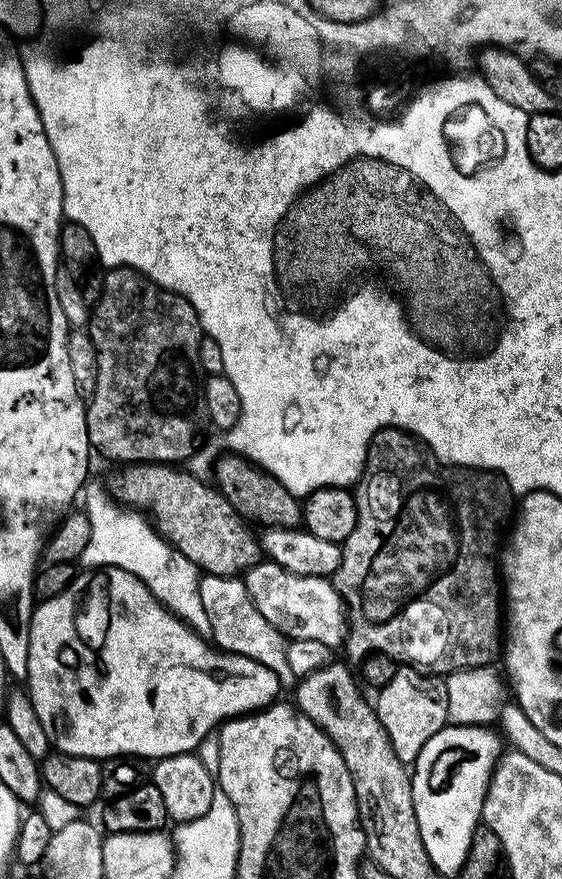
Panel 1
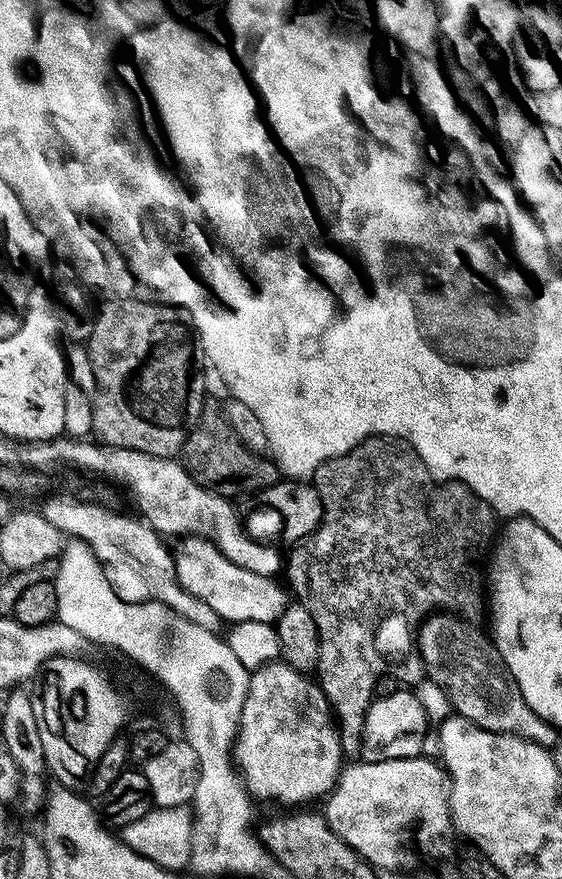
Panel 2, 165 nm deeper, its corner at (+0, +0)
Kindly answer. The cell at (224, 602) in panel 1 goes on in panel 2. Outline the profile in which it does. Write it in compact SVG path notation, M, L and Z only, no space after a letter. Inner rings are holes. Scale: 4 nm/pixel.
M52 496L43 506L40 513L61 534L85 541L103 565L134 564L140 568L144 584L148 588L147 597L160 602L173 611L180 613L192 623L202 626L203 630L216 632L222 619L210 606L182 589L176 572L173 551L163 543L163 537L145 521L137 517L130 518L98 504L80 502L70 496Z

